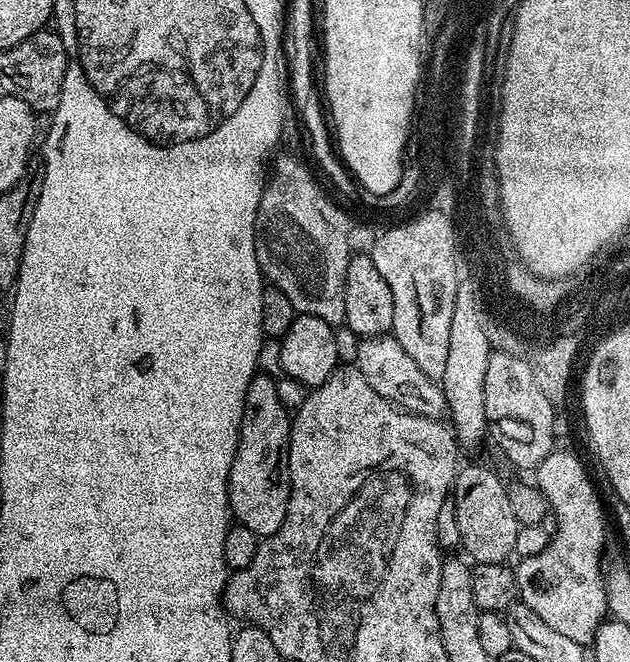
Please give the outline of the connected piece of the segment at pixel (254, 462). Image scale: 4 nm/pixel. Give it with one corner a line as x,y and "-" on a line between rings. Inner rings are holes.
257,374
244,399
240,441
228,479
228,506
235,523
244,524
259,538
273,536
286,518
292,489
286,451
290,433
290,412
280,401
279,386
270,377

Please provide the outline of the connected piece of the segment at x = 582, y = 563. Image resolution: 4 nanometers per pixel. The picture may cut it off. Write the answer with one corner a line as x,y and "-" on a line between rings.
553,450
534,470
534,483
546,498
554,520
556,516
556,532
554,528
542,554
515,561
516,591
519,603
530,606
542,622
573,642
588,646
609,615
608,591
600,560
606,509
583,462
572,452
560,451

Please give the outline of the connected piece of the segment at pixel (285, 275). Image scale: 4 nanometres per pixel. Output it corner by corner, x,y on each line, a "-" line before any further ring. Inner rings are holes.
289,159
280,160
279,168
274,181
272,181
272,188
268,189
268,193
260,201
258,206
258,214
256,215
256,257
260,263
260,270
264,274
264,279
271,287
276,288
282,294
286,294
286,298
290,298
293,308
301,316
313,316
314,318
322,318
322,322
333,326
340,326
344,324
344,315
346,314
346,286
344,286
344,267
345,257
347,255
347,248
345,247
345,221
340,212
328,204
324,200
324,196
317,192
316,184
308,177
308,173
303,173
297,168
297,165
291,165

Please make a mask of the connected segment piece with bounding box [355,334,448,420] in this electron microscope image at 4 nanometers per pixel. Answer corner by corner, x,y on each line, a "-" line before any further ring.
391,334
363,337
358,346
355,367
360,369
362,378
366,378
366,382
370,382
370,386
374,386
378,394
382,394
382,398
391,400
405,412
440,420
448,411
443,387
420,369
418,362
414,362
414,358
410,358
410,354
402,350
402,342
398,342

